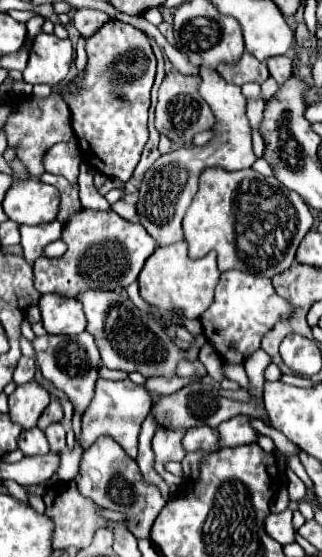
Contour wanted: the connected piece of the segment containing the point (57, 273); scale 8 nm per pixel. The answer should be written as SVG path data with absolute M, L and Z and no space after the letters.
M81 209L73 213L63 225L61 241L67 243L67 251L63 257L39 257L33 265L35 289L41 295L61 293L67 297L77 297L79 293L83 293L83 289L127 289L131 283L137 281L147 257L157 247L157 243L141 227L141 223L131 223L111 209Z

